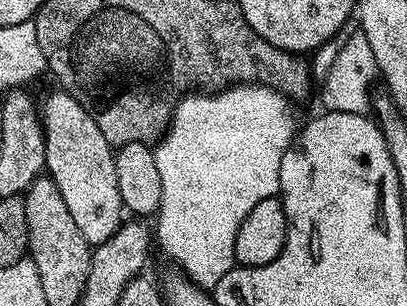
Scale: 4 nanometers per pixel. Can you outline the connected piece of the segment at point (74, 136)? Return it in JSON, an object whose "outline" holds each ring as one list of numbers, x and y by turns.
{"outline":[[60,93,64,94,50,94,40,102,42,133,46,137,45,173,60,188,60,196,64,196,64,205,76,228,80,228,80,236,95,247,117,232,124,221,115,151,100,132,94,114,73,93]]}

